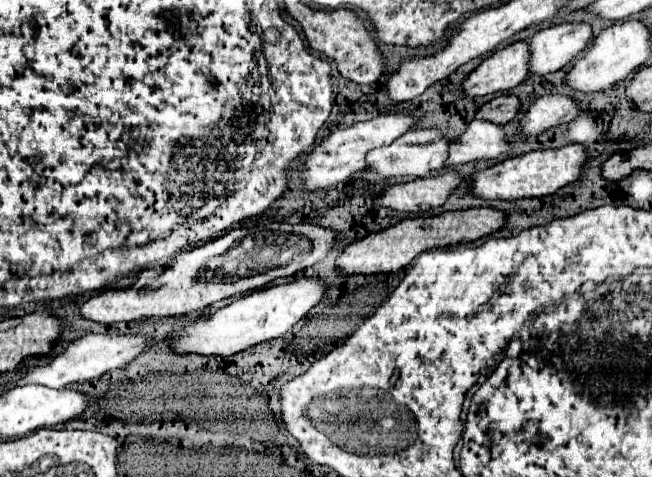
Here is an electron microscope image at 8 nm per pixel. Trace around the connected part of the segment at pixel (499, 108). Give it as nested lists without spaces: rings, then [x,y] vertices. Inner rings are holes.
[[[511,94],[511,96],[497,96],[491,102],[483,104],[479,108],[479,112],[475,114],[475,118],[479,120],[491,120],[495,124],[507,124],[511,120],[515,120],[515,116],[521,110],[521,100]]]

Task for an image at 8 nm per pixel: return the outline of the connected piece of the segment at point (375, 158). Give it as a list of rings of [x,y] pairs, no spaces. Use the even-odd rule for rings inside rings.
[[[417,128],[409,130],[395,142],[383,148],[375,148],[367,154],[369,168],[383,174],[383,176],[411,176],[411,178],[423,178],[429,176],[435,170],[441,170],[449,156],[449,140],[443,136],[439,128]]]

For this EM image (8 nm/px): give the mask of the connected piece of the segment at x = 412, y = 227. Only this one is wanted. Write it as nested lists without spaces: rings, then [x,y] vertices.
[[[467,208],[455,212],[443,212],[427,218],[405,218],[395,226],[381,232],[369,234],[363,240],[349,244],[337,258],[337,266],[345,274],[379,274],[379,272],[399,272],[419,254],[433,248],[453,248],[459,244],[475,242],[483,236],[495,234],[507,224],[507,214],[497,208]]]

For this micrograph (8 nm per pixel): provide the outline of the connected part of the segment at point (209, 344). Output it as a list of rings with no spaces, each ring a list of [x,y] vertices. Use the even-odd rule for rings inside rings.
[[[301,278],[241,296],[233,304],[211,314],[207,320],[195,320],[187,328],[177,330],[173,334],[173,350],[177,354],[197,352],[205,356],[231,356],[259,342],[279,338],[317,306],[327,296],[329,288],[331,286],[323,278]]]

